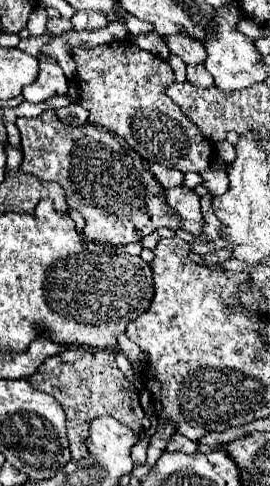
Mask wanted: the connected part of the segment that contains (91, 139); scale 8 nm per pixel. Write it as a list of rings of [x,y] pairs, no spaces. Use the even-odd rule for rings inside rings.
[[[53,110],[35,118],[17,118],[17,128],[23,144],[21,170],[57,182],[67,192],[67,202],[87,222],[83,228],[85,238],[99,244],[129,244],[141,242],[159,228],[179,226],[179,218],[159,200],[161,186],[149,172],[147,162],[137,152],[127,150],[117,134],[91,124],[71,128],[61,124]],[[149,202],[151,206],[147,206]]]

